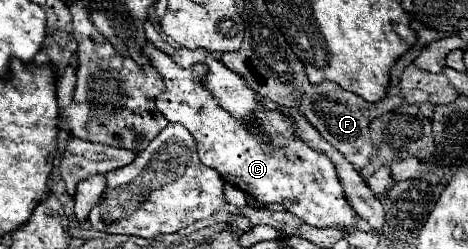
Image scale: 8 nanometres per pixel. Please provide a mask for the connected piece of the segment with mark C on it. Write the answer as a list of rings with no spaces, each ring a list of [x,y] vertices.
[[[151,42],[143,48],[143,52],[151,56],[151,64],[159,70],[167,86],[167,90],[157,98],[159,112],[167,116],[169,122],[181,122],[195,136],[197,152],[205,166],[215,168],[225,182],[241,188],[261,204],[281,204],[285,210],[293,212],[311,226],[345,228],[355,224],[355,212],[343,194],[333,162],[303,144],[295,136],[295,126],[291,120],[269,108],[257,114],[263,122],[263,132],[275,144],[273,148],[267,148],[253,140],[253,136],[247,132],[247,126],[223,110],[219,102],[203,88],[199,82],[207,72],[203,64],[195,64],[193,68],[183,70],[169,56],[165,56],[165,52],[159,52]]]

